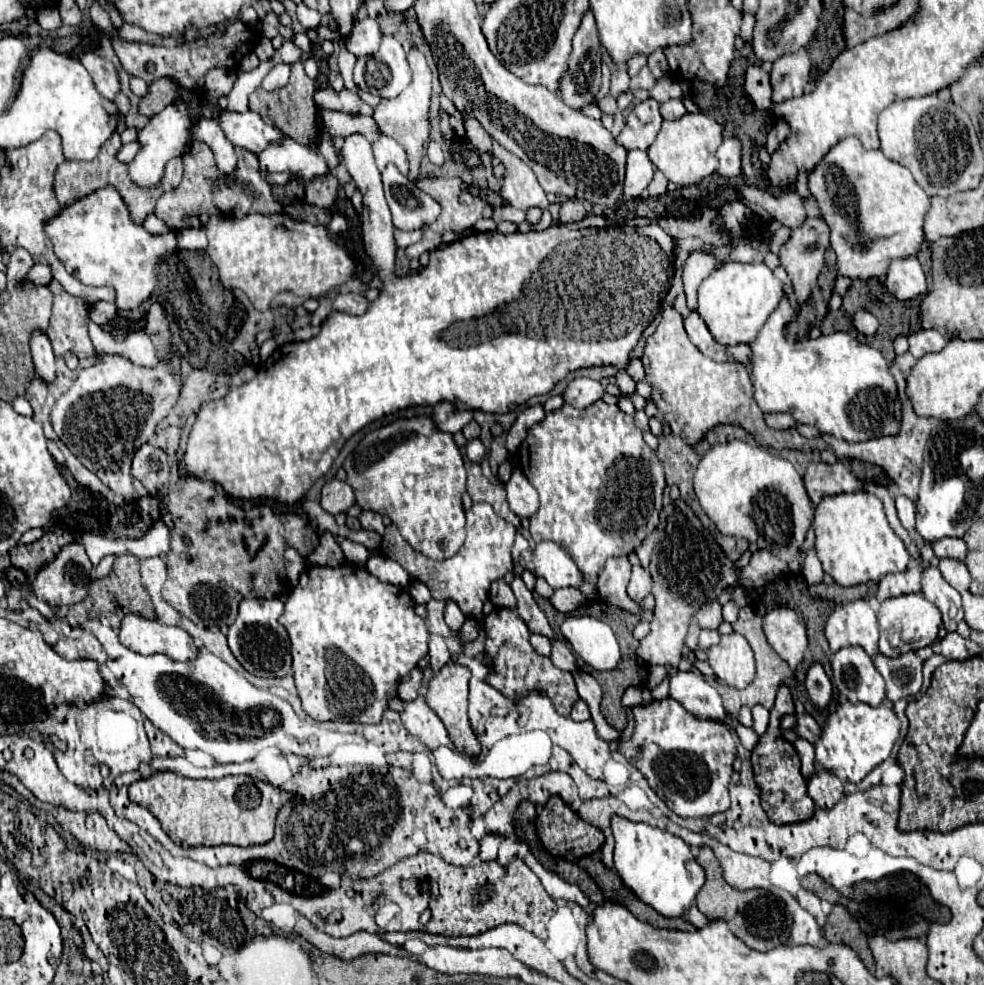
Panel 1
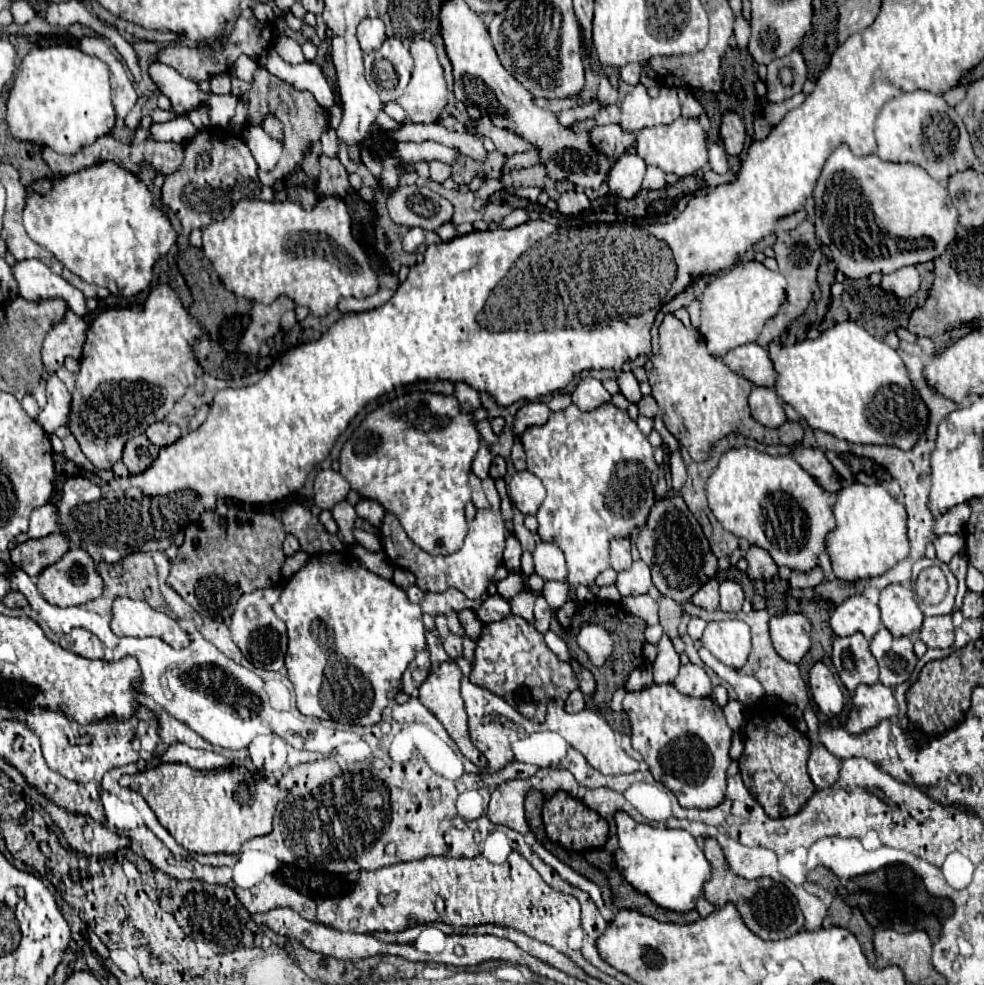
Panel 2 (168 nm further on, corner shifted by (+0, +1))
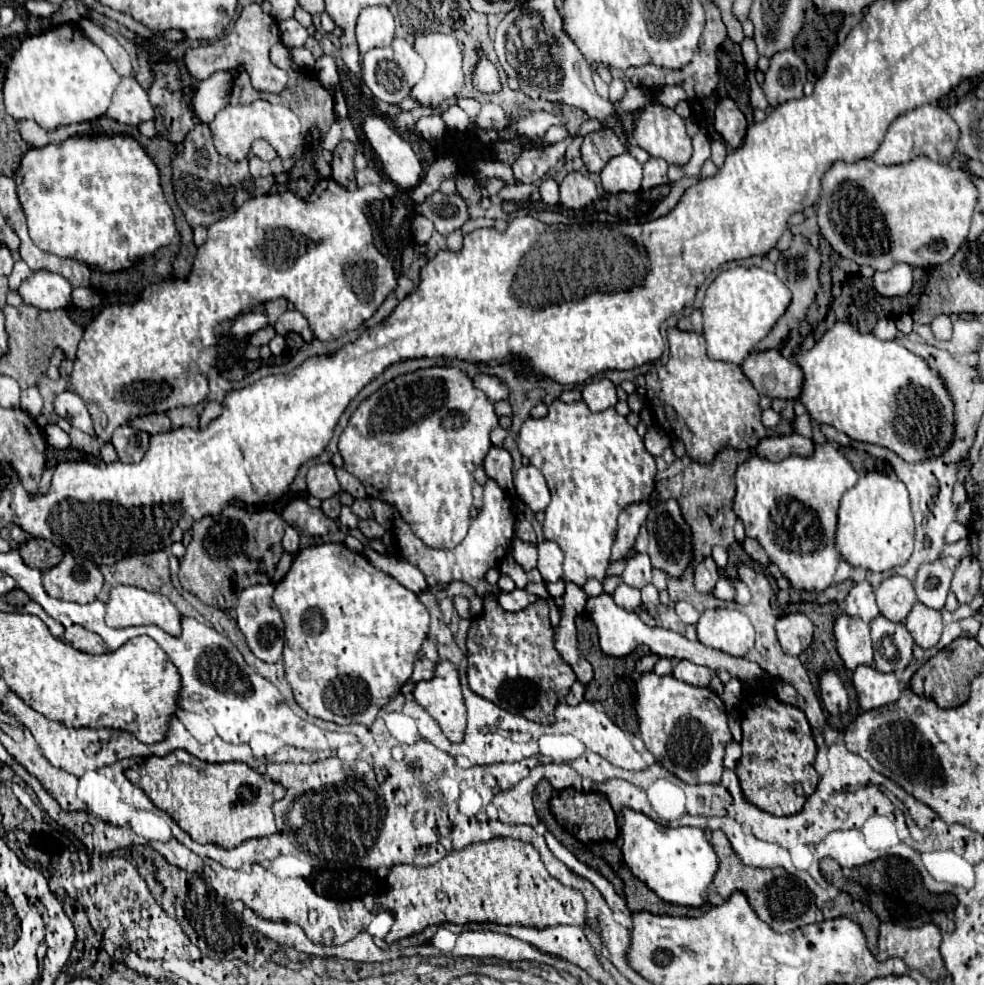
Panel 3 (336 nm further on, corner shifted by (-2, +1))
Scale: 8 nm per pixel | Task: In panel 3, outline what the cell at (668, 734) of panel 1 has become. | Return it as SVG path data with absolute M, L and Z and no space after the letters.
M654 671L638 681L636 711L640 719L640 737L646 749L670 773L684 783L720 783L724 749L732 741L722 699L708 687L694 687L676 677L660 677Z

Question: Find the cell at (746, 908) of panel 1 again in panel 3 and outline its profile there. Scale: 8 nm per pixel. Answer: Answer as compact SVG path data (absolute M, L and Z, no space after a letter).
M714 831L710 837L710 843L720 859L720 867L718 873L714 877L714 885L716 891L728 899L734 891L742 891L746 893L752 909L758 913L758 917L762 921L766 921L774 931L778 933L786 933L798 927L804 927L808 923L816 921L816 899L814 893L806 887L806 883L794 875L790 875L786 869L782 867L774 867L774 869L754 869L748 867L740 861L740 857L732 851L732 845L728 843L728 837L722 831Z

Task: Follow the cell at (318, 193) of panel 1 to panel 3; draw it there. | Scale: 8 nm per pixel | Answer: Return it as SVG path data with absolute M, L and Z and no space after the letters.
M340 141L338 147L332 151L332 179L340 183L348 191L356 191L356 177L354 177L354 153L356 145L352 141Z

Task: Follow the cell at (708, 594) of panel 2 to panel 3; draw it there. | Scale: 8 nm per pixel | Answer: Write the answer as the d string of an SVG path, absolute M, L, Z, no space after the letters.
M712 557L704 558L694 565L694 585L700 593L710 593L718 579L718 567Z

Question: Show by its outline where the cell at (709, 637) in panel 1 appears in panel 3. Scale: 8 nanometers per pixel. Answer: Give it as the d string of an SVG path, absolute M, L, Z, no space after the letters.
M676 601L674 611L678 613L678 617L680 617L684 623L692 623L692 625L694 625L694 623L700 619L700 613L698 613L690 603L686 603L686 601Z

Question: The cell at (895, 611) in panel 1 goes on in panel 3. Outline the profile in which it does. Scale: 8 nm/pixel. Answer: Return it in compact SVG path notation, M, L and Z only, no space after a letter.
M892 575L884 579L878 587L874 587L874 597L880 613L894 623L902 623L916 603L914 587L902 575Z

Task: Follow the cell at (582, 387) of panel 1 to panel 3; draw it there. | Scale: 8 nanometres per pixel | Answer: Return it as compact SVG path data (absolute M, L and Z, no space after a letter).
M608 379L594 381L582 389L582 397L588 405L590 411L604 411L608 407L614 407L618 397L616 397L616 385Z

